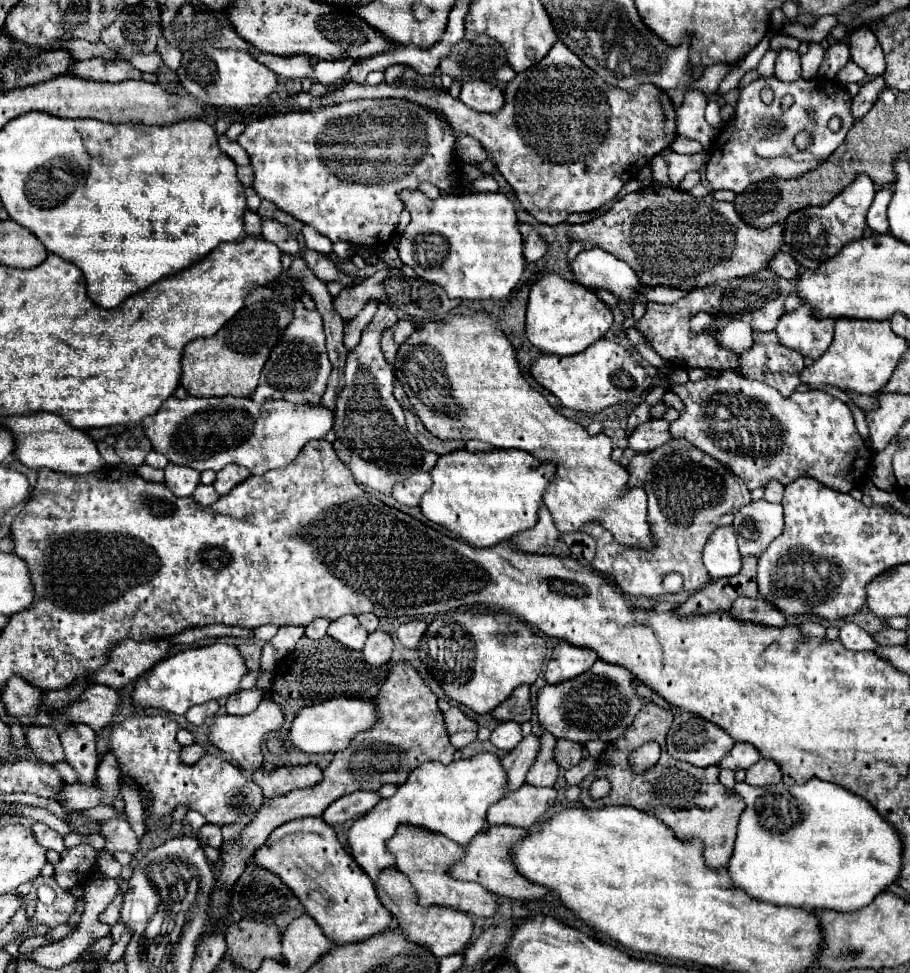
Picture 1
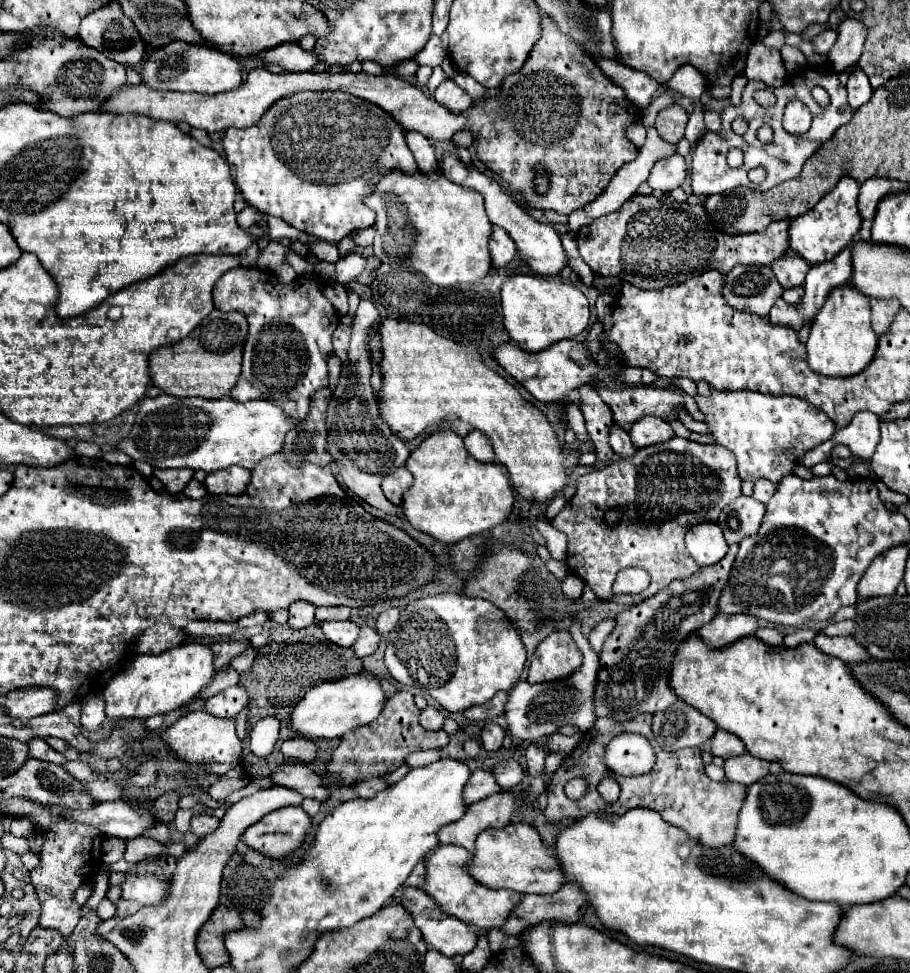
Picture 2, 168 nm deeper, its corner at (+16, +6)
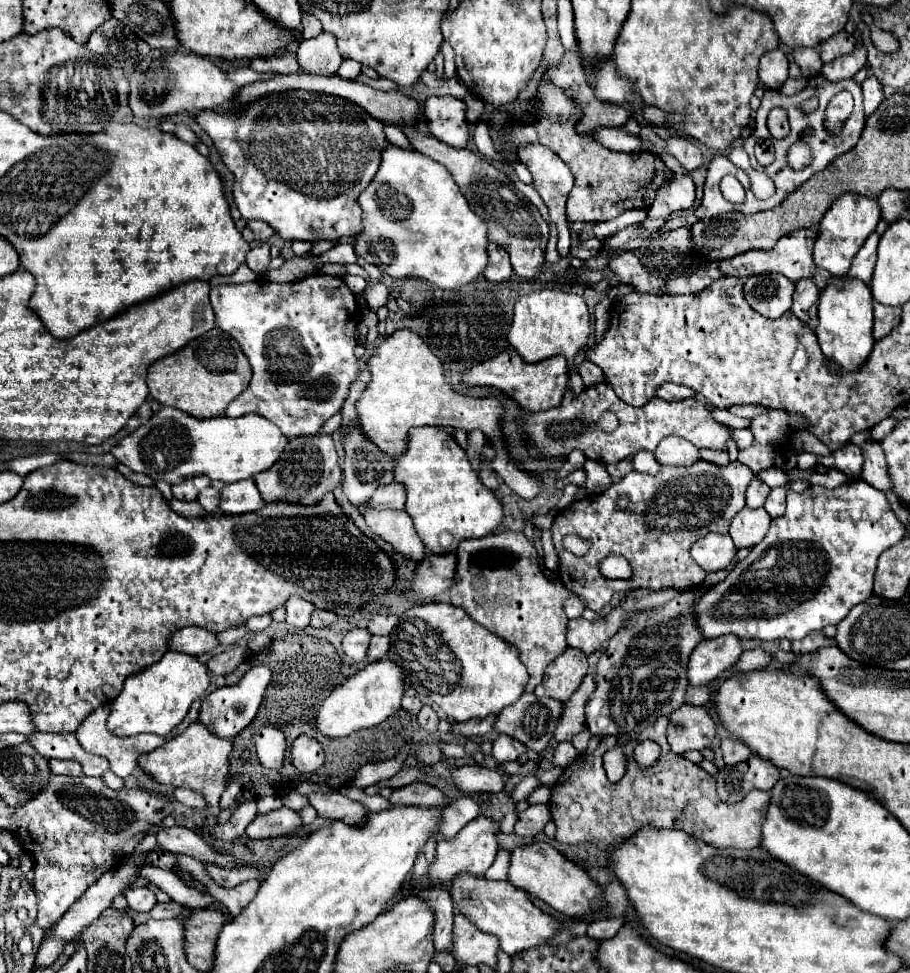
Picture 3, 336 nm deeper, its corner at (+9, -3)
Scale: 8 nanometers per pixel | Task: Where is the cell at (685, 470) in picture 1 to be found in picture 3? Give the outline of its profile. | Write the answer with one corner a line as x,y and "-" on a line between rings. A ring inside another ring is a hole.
707,461
695,463
695,467
667,467
663,465
659,475
647,475
633,471
619,483
613,483
603,495
591,495
573,501
567,509
559,511
553,521
553,543
559,557
561,583
581,597
595,613
603,609
613,593
627,593
631,589
661,591
673,587
685,591
697,587
705,579
705,571
691,559
691,545
707,533
727,533
731,519
745,507
745,489
753,473
743,463
731,463
717,467
-
627,493
631,503
627,511
615,509
615,499
-
567,533
573,533
591,543
583,557
577,557
561,547
-
609,555
623,555
633,569
631,579
605,579
599,573
599,561

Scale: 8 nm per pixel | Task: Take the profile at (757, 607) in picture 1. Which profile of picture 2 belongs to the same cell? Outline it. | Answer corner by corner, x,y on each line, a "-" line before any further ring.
718,614
712,622
704,624
698,634
712,648
722,648
726,644
736,642
738,638
752,636
758,630
758,622
750,614

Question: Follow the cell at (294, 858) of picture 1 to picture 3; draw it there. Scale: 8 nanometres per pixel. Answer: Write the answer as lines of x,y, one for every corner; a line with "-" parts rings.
281,807
275,811
269,811
265,815
257,815
247,827
247,837
251,839
269,839
269,837
281,837
289,831
297,829
301,825
301,819
295,811

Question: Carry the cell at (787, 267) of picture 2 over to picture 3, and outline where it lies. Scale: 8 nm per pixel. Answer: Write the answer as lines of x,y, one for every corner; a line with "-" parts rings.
803,279
803,281
797,283
791,311
795,313
795,317
797,317
803,325
809,323
809,313
807,313
807,309
817,303
817,297
819,297
819,289
817,289
817,285
813,283
813,279

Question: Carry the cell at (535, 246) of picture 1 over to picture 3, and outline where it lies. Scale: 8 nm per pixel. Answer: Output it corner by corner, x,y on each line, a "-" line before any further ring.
489,243
487,253
489,253
489,263
487,263
487,269
483,271
485,279
491,283
509,281
513,271
511,271
511,263
507,259
507,253
499,251
499,247
493,247
493,243

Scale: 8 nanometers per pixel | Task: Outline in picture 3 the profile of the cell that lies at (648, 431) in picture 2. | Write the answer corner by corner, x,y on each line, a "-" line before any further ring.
679,437
663,439
655,449
655,455
661,465
671,465
671,467
689,467
701,459
699,449
693,443
687,443
685,439

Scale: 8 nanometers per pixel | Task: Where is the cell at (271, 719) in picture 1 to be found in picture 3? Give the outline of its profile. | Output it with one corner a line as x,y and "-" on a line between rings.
197,721
197,723
191,723
181,735
165,741
155,751
151,751
147,755
141,755
137,759
137,763
157,783
169,783
173,787
203,791
205,799
207,799
207,805
217,807
221,793
227,787
231,749
233,749
231,741
213,735
211,731
205,731
203,723

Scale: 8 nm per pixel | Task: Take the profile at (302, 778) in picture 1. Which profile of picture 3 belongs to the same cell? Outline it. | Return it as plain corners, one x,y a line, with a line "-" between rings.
331,791
331,793
311,793
309,795
311,805
317,809
319,817
331,819
331,821
343,821
343,823
351,823
355,827
361,827
367,823
367,815
369,811
357,803
351,801
349,797

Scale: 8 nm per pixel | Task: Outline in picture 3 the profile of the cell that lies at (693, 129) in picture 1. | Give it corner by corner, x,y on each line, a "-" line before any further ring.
671,135
671,137
665,139
665,147
667,147
667,151
681,163
681,167
687,169
689,173
703,165
703,153
701,153
699,147
697,147
691,139
687,139
687,137

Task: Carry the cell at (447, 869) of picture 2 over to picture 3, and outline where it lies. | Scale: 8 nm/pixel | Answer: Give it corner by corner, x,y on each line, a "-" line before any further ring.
459,875
453,879
451,899
455,909
467,915
467,919
471,919
479,931
495,935
507,955
517,955
523,949
545,945
559,933
559,921
553,915
541,911
525,891
515,889
505,881
487,881
485,877

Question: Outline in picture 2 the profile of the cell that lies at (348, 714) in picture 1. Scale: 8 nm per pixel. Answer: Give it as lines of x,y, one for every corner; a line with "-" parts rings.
368,674
348,676
336,682
322,682
308,690
304,698
294,706
288,726
296,736
302,738
342,738
354,728
370,724
386,702
386,694
380,688
378,680

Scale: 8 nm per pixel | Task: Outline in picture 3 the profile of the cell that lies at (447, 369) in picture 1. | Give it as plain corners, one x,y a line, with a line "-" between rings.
407,329
395,331
379,347
375,347
367,365
371,371
371,379
363,389
361,397
357,399
355,407
359,417
359,429
369,441
373,441
379,447
379,451
387,455
399,455
399,451
403,451
403,447
407,445
407,431
411,427
451,425
467,433
479,429
487,437
487,441
493,443
495,449
491,469
523,499
537,497
537,493
541,491
541,483
529,473
519,471
517,465
507,457
507,449
499,429
499,417
503,413
501,403
495,397
477,399
453,391
445,381
443,363
439,361
439,357
431,353
431,349
419,335

